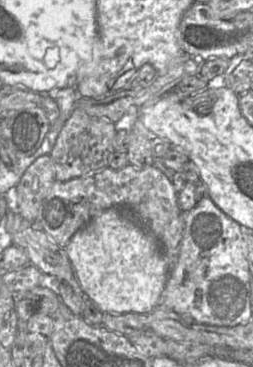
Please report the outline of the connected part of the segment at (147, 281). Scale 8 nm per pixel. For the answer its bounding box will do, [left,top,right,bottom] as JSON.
[64,209,169,315]

